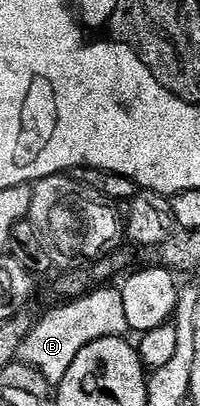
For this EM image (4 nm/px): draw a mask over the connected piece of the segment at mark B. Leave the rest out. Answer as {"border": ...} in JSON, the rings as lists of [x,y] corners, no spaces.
{"border":[[[101,286],[88,294],[62,303],[62,308],[53,308],[42,320],[34,323],[33,329],[23,338],[17,351],[17,360],[31,366],[47,378],[50,386],[63,382],[63,374],[71,370],[71,362],[75,362],[75,354],[83,350],[91,342],[108,336],[125,336],[130,331],[127,313],[123,310],[123,298],[120,291],[113,286]]]}

